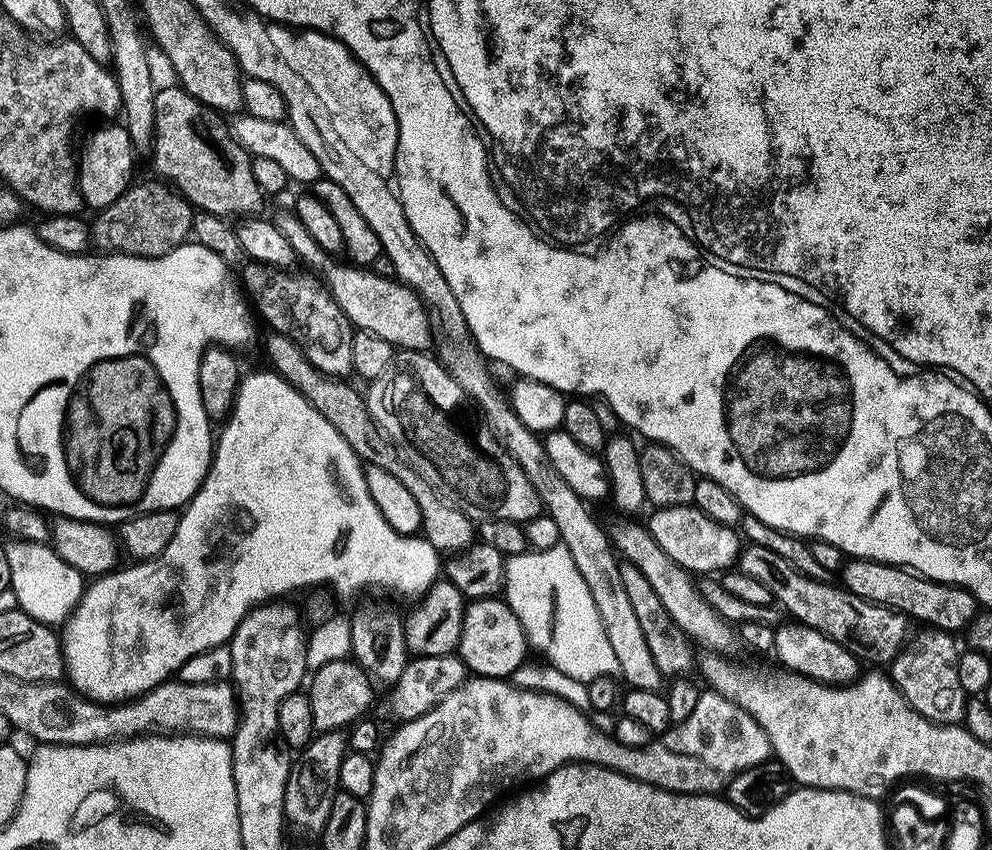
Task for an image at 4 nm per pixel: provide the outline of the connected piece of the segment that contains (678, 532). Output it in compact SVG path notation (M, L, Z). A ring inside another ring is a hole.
M692 504L656 508L653 516L646 520L648 533L690 574L716 574L721 570L728 570L737 563L742 549L742 540L735 527L714 522L702 510ZM717 571L717 572L716 572Z

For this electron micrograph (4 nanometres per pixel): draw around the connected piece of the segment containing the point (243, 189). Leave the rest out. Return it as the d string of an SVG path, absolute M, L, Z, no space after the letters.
M181 86L157 87L150 149L152 168L157 172L155 175L171 185L201 213L223 218L243 218L259 213L266 197L254 178L253 157L237 142L232 144L229 152L219 152L216 149L219 147L202 131L200 115L205 112L205 106Z

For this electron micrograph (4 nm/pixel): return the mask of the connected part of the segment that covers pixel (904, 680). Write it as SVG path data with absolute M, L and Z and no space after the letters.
M941 633L931 640L928 648L919 653L905 650L892 661L888 674L899 689L905 703L927 720L938 724L957 724L964 719L965 702L968 693L962 690L961 678L957 672L960 649L951 633Z

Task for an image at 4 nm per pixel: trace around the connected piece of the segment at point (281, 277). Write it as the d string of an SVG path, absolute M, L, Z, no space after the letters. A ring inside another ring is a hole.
M257 262L248 265L249 268L244 272L243 287L259 319L264 319L272 332L281 332L291 338L303 350L305 358L323 375L333 378L351 377L354 372L354 325L336 305L327 287L321 281L319 284L315 280L317 277L312 274L299 276L298 273L288 270L273 271L271 267Z

